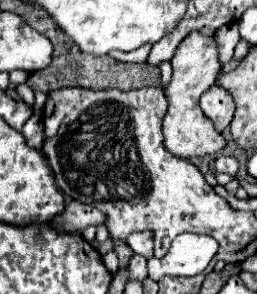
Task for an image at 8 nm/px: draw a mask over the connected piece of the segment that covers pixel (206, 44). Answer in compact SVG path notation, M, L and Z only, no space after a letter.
M192 32L188 38L182 40L178 46L174 58L172 58L172 80L168 84L168 114L164 118L164 144L166 148L180 158L192 158L192 156L206 156L216 154L226 146L226 138L216 132L214 124L204 116L200 110L200 96L216 84L216 76L222 70L222 64L218 60L218 44L213 36L204 36L200 32Z

